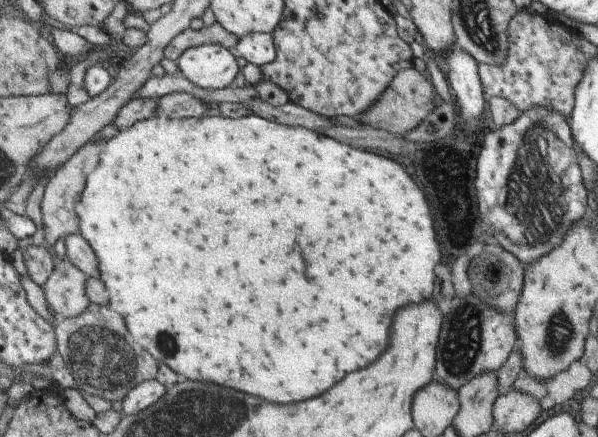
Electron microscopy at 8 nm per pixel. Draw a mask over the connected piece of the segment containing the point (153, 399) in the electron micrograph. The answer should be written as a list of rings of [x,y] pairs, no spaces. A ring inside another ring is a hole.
[[[157,379],[139,383],[123,400],[122,412],[125,415],[136,415],[146,411],[157,404],[167,394],[169,388]]]

